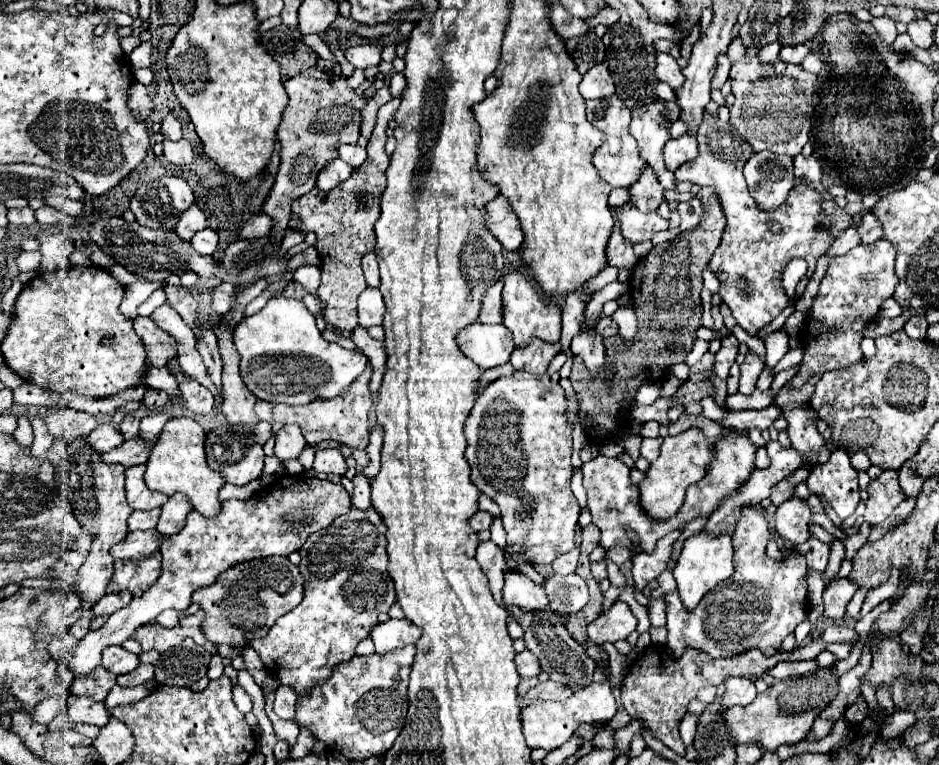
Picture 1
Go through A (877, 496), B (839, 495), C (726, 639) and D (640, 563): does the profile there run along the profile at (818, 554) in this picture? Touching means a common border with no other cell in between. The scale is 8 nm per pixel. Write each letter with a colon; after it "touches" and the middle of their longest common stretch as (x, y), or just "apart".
A: apart
B: apart
C: touches (805, 563)
D: apart

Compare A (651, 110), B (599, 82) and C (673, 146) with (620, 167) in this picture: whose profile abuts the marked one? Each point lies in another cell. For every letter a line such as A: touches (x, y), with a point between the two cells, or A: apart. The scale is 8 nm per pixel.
A: touches (634, 138)
B: touches (601, 98)
C: apart

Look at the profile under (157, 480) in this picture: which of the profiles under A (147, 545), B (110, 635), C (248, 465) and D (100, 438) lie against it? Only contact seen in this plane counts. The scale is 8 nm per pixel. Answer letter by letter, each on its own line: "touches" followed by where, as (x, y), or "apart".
A: apart
B: touches (210, 516)
C: touches (208, 464)
D: apart

